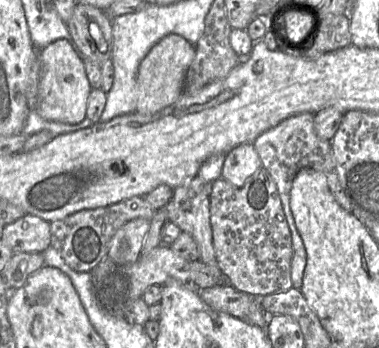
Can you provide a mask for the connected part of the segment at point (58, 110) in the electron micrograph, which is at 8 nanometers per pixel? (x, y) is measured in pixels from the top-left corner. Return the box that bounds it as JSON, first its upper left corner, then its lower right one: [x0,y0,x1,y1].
[37,39,92,124]

